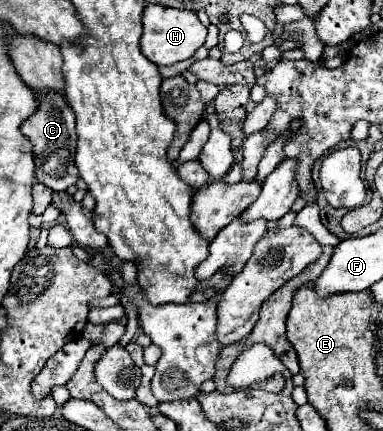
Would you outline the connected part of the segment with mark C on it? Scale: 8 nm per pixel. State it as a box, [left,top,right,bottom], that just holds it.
[20,93,78,193]

